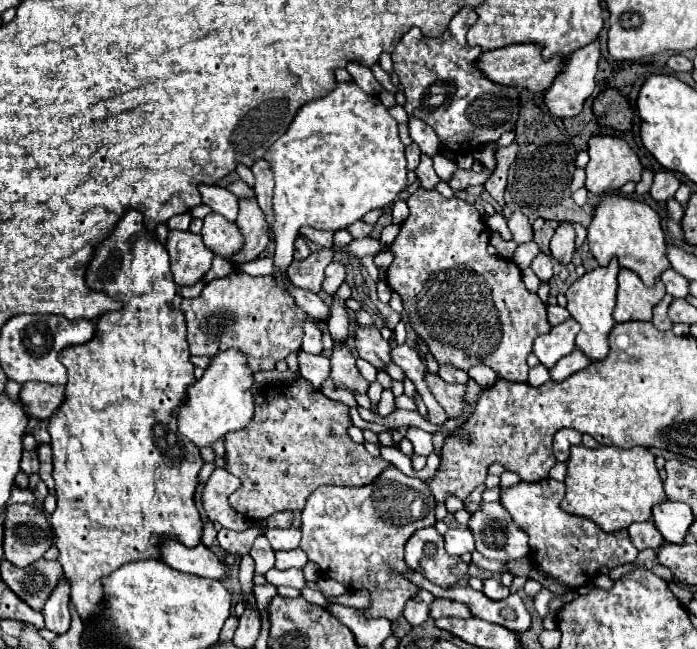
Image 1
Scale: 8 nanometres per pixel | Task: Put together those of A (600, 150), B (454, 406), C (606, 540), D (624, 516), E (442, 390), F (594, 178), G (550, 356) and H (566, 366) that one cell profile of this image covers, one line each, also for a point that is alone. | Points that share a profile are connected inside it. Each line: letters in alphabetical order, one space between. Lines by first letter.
A F
B E
C
D
G
H

